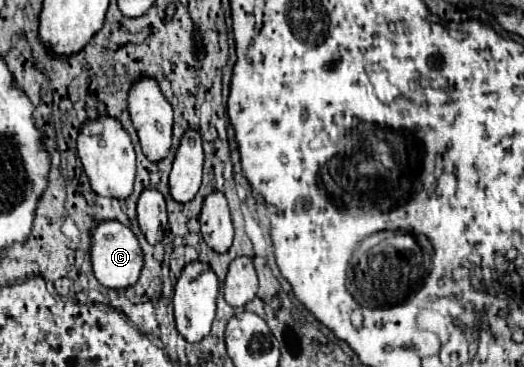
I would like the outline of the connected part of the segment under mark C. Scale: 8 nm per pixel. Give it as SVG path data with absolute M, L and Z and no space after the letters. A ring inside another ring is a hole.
M102 221L92 229L92 237L92 267L96 279L110 289L124 289L134 285L144 267L144 253L132 229L120 221Z

